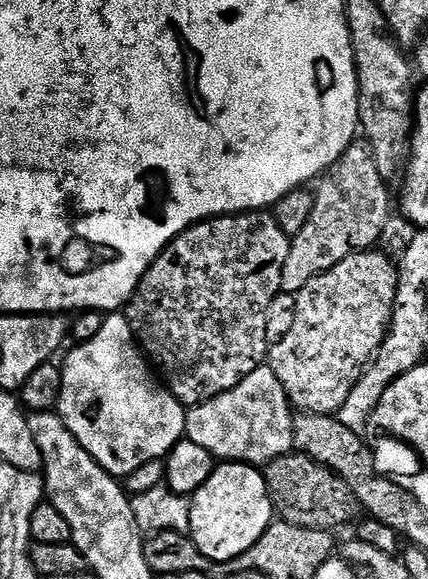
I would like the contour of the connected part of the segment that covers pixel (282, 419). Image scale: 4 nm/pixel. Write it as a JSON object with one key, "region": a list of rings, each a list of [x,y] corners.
{"region":[[[270,364],[260,365],[257,371],[250,373],[237,387],[217,395],[206,401],[204,405],[192,405],[187,409],[186,440],[197,443],[197,447],[205,447],[220,462],[242,463],[256,467],[266,467],[270,461],[283,457],[295,449],[293,427],[296,414],[293,406],[287,399],[285,387],[281,387],[281,379],[271,369]]]}

